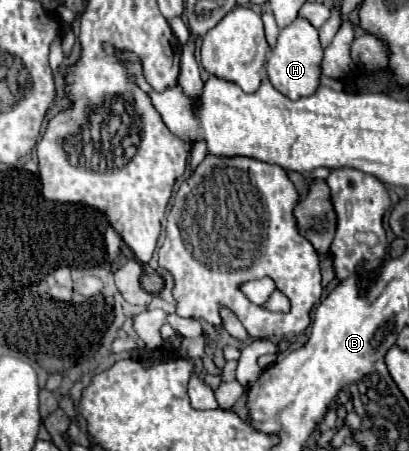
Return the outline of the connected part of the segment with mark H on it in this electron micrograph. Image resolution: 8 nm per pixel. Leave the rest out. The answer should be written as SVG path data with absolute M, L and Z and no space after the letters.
M299 16L279 32L277 46L275 50L271 50L265 68L271 84L275 84L275 88L279 88L279 92L283 92L287 98L295 100L309 96L311 92L317 90L321 76L321 60L323 60L323 48L319 42L319 32L317 28L311 26L309 20Z

